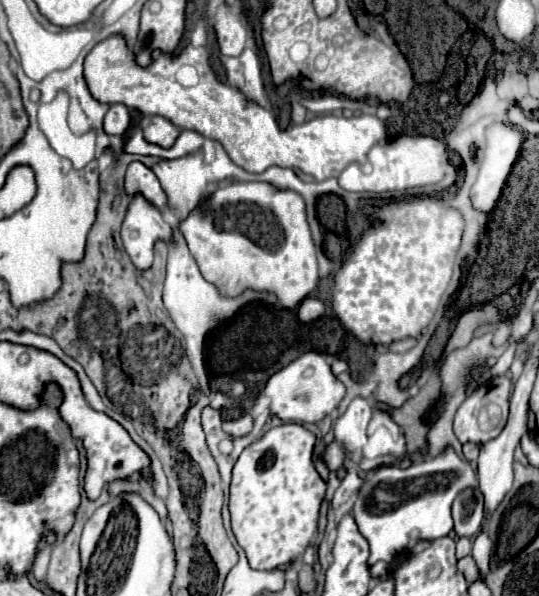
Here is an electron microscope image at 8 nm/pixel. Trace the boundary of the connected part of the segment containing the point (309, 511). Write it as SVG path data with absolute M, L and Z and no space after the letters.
M281 424L247 446L233 468L231 524L239 546L255 570L273 570L291 562L303 554L317 532L319 506L327 484L315 470L315 442L317 436L301 424Z

